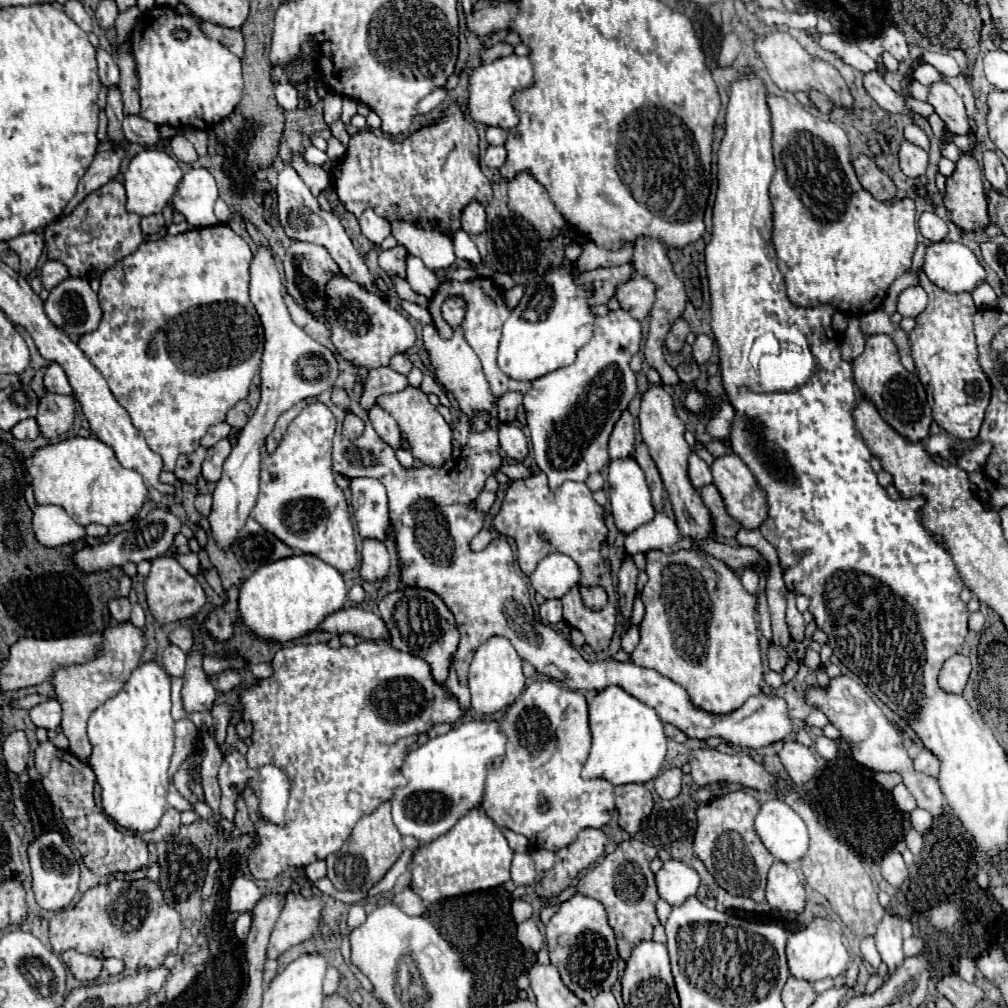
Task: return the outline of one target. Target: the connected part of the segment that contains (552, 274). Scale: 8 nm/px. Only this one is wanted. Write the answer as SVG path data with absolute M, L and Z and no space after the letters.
M560 262L556 266L548 266L546 272L542 274L542 280L536 284L526 286L524 296L520 300L520 304L512 310L510 318L504 324L502 330L502 340L500 340L500 350L498 350L498 366L516 380L536 380L552 370L564 368L568 364L572 364L576 360L576 352L588 344L588 340L592 338L592 328L594 328L594 320L596 314L590 310L588 306L588 298L594 294L594 286L592 284L578 284L578 268L574 262Z

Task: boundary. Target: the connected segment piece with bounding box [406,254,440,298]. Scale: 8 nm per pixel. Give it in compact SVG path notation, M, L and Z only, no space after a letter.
M410 254L408 256L408 284L412 286L414 292L424 294L426 298L432 298L436 294L438 288L438 280L434 276L434 272L430 268L426 268L426 264L422 262L422 258Z

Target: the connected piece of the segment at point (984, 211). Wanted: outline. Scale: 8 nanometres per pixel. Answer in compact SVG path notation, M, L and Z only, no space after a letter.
M962 152L954 174L946 178L944 204L948 218L956 226L964 230L978 230L988 226L988 196L982 188L980 164L972 154Z

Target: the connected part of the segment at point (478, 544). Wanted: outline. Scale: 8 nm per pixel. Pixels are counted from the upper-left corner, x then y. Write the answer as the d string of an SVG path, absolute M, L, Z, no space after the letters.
M482 528L482 530L472 538L470 548L472 548L472 550L482 550L482 548L486 548L490 542L492 542L492 534L490 534L490 530Z

